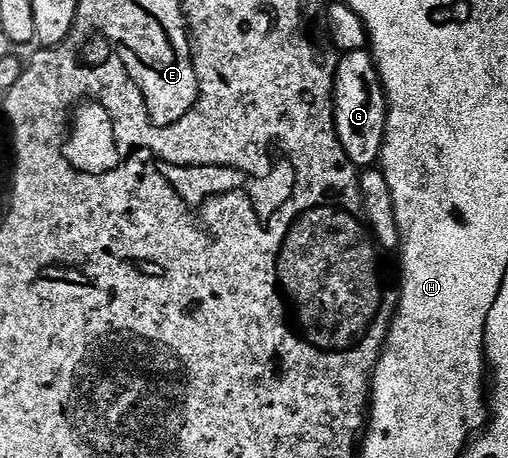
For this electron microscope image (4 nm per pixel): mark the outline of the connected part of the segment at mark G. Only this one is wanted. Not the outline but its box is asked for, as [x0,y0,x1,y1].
[334,50,388,169]

